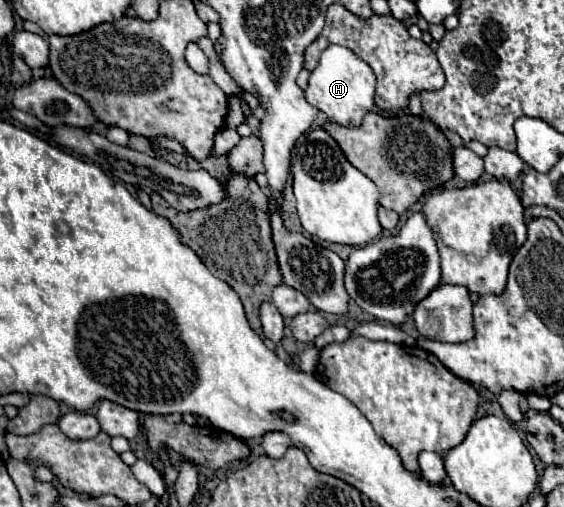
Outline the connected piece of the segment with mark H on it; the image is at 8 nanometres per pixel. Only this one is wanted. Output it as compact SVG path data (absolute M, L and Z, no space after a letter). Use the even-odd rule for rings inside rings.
M330 45L322 57L318 67L310 75L310 83L306 89L306 101L322 111L330 121L344 127L358 127L368 111L374 111L374 91L376 77L366 61L356 57L350 49L340 45Z

